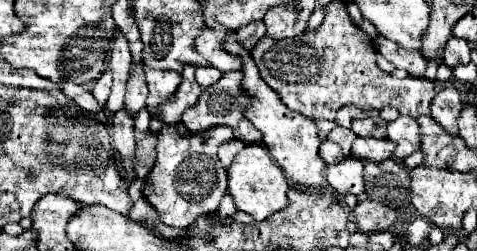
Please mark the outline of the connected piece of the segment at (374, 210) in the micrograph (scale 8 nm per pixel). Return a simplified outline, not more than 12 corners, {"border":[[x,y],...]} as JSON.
{"border":[[374,200],[360,202],[354,218],[360,232],[386,232],[398,212]]}

